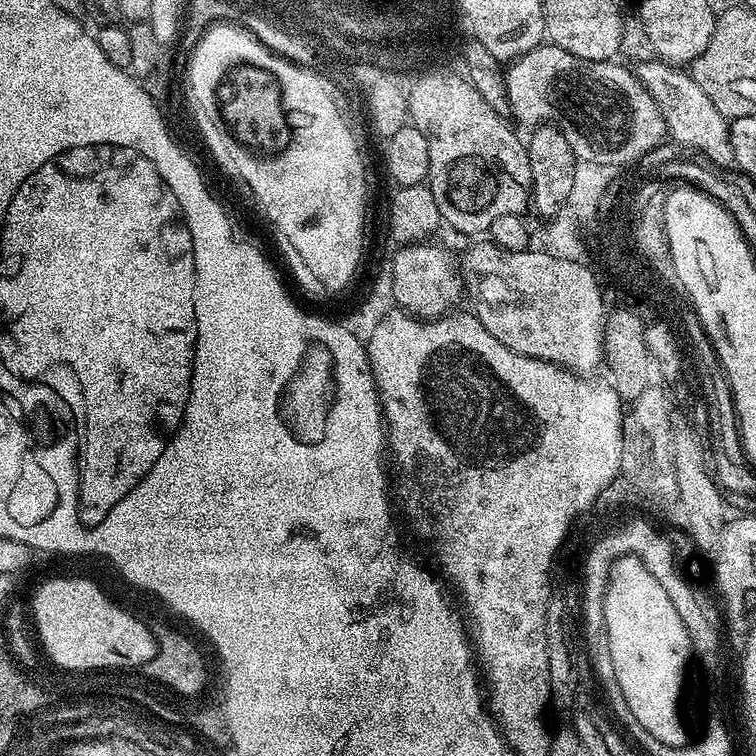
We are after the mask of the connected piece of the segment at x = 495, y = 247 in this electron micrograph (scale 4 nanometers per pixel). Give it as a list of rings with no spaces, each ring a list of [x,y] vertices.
[[[491,239],[481,240],[484,241],[474,245],[465,254],[464,260],[462,256],[462,268],[470,277],[471,291],[473,288],[480,299],[478,315],[482,326],[486,326],[486,330],[490,330],[490,334],[494,334],[494,338],[498,338],[502,346],[523,356],[553,362],[580,359],[584,359],[584,362],[591,361],[601,335],[601,300],[596,300],[599,284],[592,284],[592,280],[588,280],[588,272],[584,268],[567,263],[564,259],[554,258],[545,250],[515,252],[504,249]]]

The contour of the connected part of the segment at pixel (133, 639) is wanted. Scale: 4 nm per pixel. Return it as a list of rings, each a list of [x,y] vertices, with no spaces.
[[[82,576],[79,580],[44,580],[32,596],[30,616],[36,625],[36,635],[42,638],[44,649],[55,661],[68,663],[72,670],[88,668],[88,664],[137,664],[154,654],[154,642],[148,640],[148,632],[124,616],[124,606],[115,604],[98,585]]]

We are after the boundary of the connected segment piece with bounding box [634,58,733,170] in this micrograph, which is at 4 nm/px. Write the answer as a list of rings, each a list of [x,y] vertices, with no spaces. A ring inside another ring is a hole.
[[[651,59],[634,68],[634,75],[658,106],[664,120],[667,139],[669,141],[672,139],[674,143],[681,144],[684,148],[693,148],[694,151],[701,152],[705,156],[701,157],[711,162],[717,169],[731,169],[733,163],[728,133],[729,121],[718,110],[714,110],[714,104],[710,102],[710,98],[702,94],[702,88],[694,82],[687,71],[676,66],[669,66],[659,59]]]

